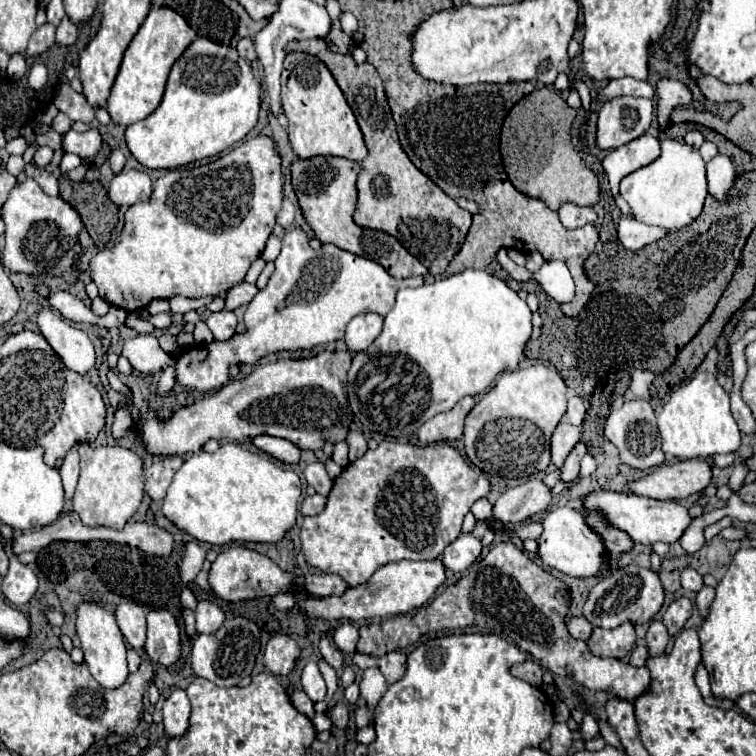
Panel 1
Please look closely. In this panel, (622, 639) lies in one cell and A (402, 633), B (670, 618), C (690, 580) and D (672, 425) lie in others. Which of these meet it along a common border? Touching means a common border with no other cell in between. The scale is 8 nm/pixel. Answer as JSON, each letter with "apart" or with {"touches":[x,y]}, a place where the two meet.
{"A":{"touches":[602,657]},"B":"apart","C":"apart","D":"apart"}

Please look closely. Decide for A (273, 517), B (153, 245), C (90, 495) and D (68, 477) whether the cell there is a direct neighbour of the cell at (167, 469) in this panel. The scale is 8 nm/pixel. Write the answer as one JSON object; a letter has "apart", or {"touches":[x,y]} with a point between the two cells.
{"A":{"touches":[171,480]},"B":"apart","C":{"touches":[144,481]},"D":"apart"}

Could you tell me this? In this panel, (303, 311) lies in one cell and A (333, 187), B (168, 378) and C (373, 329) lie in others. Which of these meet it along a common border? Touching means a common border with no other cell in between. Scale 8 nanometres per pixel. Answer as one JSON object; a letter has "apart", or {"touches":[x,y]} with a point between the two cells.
{"A":{"touches":[374,261]},"B":{"touches":[175,374]},"C":{"touches":[355,316]}}

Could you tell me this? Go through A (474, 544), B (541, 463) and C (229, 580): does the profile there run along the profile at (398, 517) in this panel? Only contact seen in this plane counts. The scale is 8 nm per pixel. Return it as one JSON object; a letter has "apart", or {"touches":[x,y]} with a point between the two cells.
{"A":{"touches":[449,544]},"B":{"touches":[485,473]},"C":{"touches":[338,575]}}

